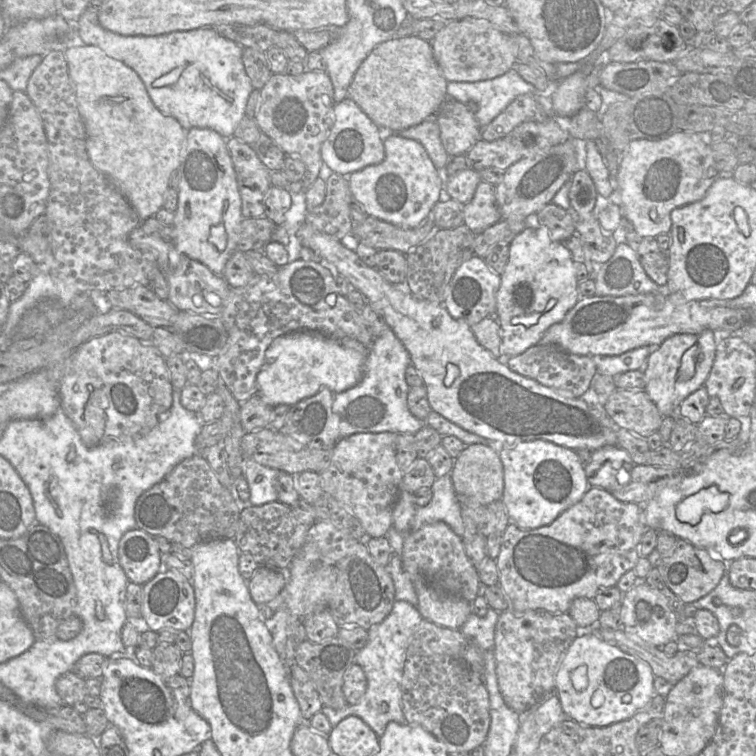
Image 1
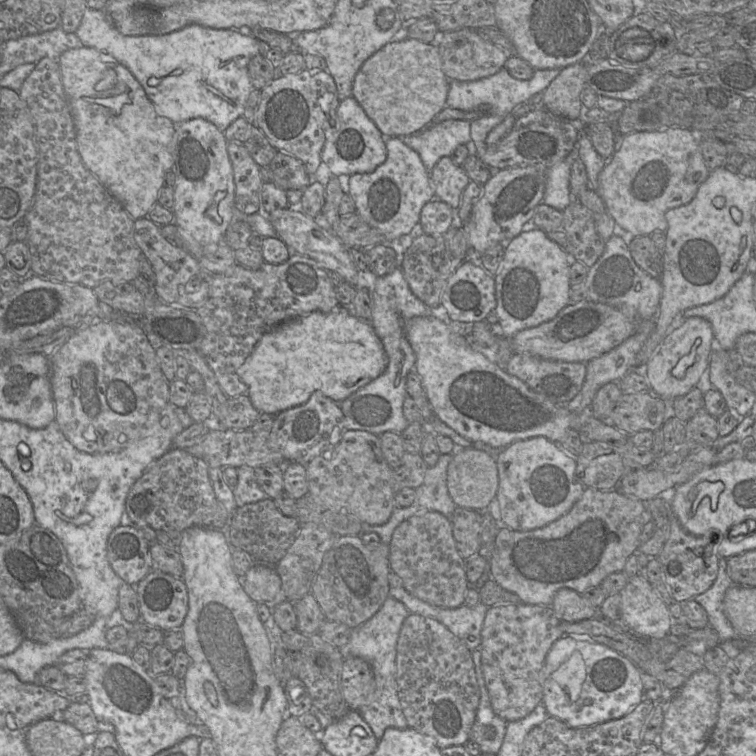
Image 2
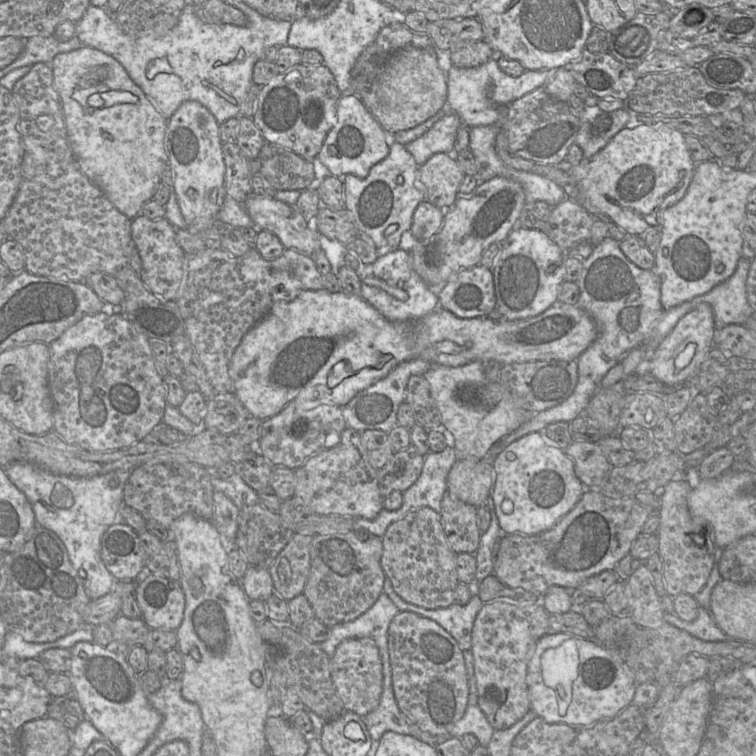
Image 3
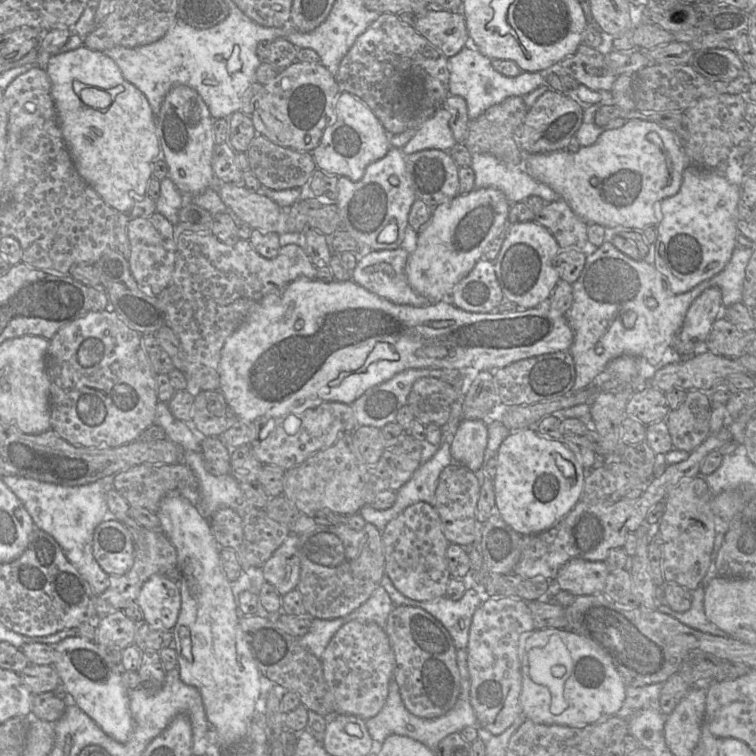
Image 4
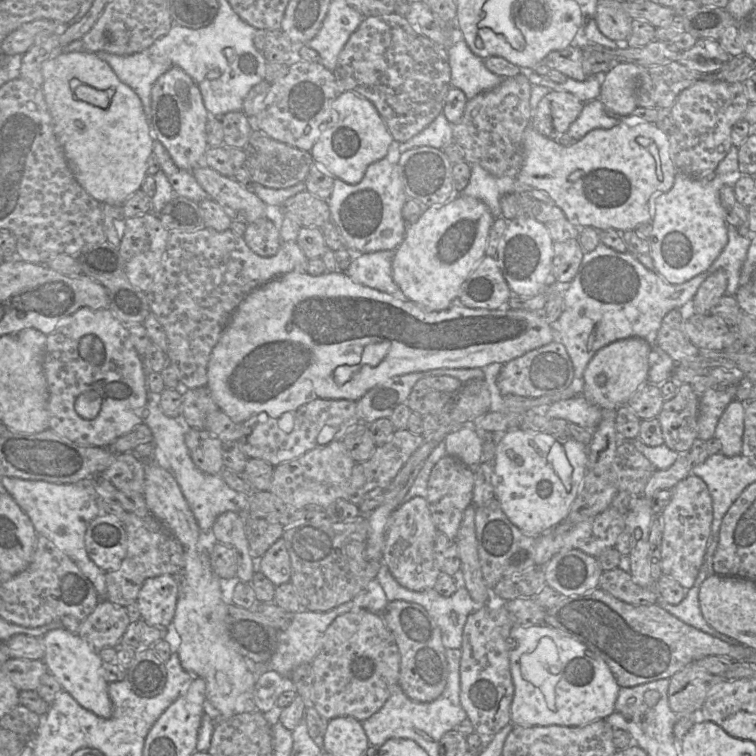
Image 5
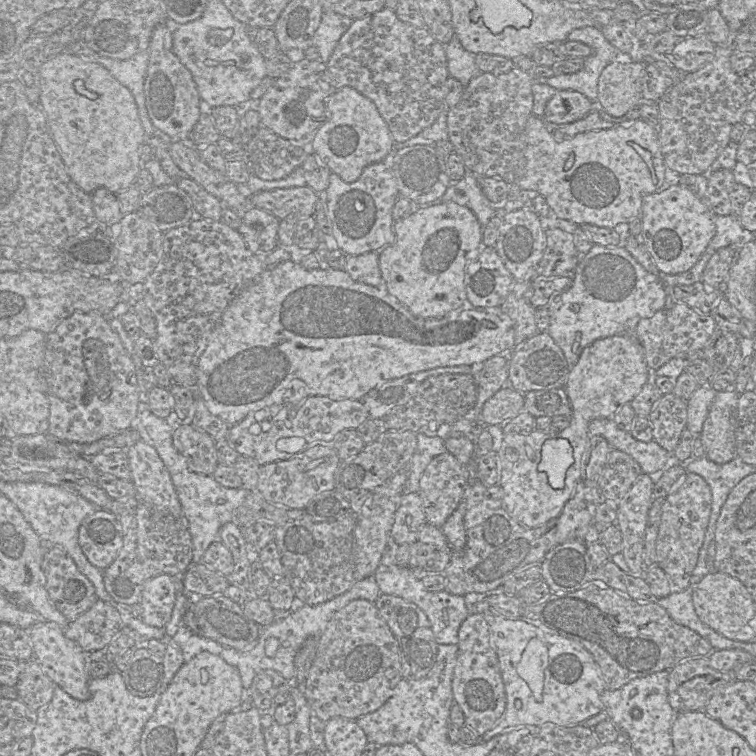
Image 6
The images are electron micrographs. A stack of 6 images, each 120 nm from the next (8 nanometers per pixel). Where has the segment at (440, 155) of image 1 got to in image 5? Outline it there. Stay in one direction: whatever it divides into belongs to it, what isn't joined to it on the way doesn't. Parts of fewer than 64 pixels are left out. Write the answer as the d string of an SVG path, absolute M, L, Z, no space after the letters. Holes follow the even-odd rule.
M441 112L427 127L411 139L399 144L399 151L403 153L419 146L443 149L454 142L453 124Z

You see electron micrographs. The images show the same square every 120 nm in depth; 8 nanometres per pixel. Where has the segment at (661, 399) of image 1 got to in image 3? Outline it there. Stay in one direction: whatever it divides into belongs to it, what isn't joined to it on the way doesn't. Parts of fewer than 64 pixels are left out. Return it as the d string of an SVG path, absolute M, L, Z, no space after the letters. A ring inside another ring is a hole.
M702 303L683 316L658 345L649 362L649 373L669 388L686 385L713 348L714 333L713 309L708 303Z

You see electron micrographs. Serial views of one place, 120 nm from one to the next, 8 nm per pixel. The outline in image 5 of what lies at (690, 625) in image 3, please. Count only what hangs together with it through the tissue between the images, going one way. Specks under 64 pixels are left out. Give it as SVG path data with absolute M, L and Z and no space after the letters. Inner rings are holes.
M694 584L690 589L687 590L687 593L684 599L677 605L672 605L664 600L660 599L655 604L659 605L662 609L666 610L679 620L689 624L711 636L719 638L730 644L738 643L736 640L718 632L712 628L704 619L700 604L699 604L699 590L696 589L696 584Z

